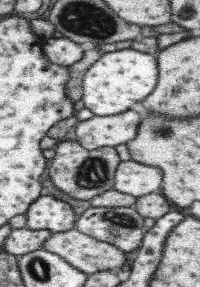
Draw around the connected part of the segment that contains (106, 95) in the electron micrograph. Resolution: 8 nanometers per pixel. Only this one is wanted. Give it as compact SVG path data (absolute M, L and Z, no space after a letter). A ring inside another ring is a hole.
M127 47L104 52L83 74L81 102L94 115L109 116L129 109L133 102L141 101L155 86L158 72L155 54L144 53Z

